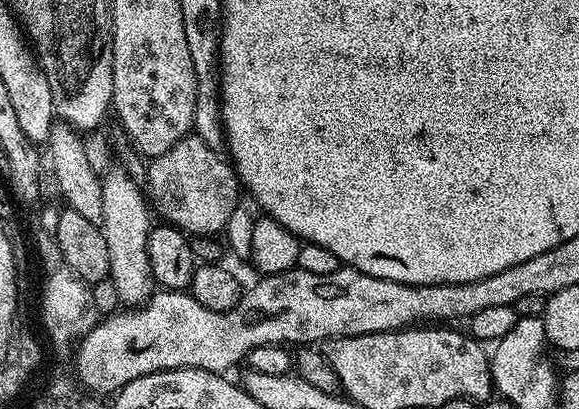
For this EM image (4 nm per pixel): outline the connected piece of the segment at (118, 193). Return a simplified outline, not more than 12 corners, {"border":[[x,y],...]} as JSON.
{"border":[[102,178],[98,225],[121,303],[154,293],[146,240],[154,225],[141,183]]}

